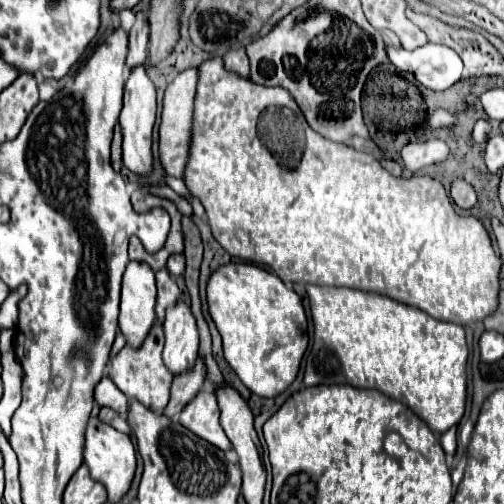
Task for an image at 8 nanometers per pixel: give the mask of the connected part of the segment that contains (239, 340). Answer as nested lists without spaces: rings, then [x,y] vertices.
[[[227,263],[215,269],[207,281],[207,307],[217,331],[223,337],[223,355],[231,369],[241,377],[241,383],[259,397],[277,397],[283,393],[297,377],[301,357],[307,349],[307,339],[299,329],[299,325],[307,325],[299,295],[293,289],[287,289],[275,273],[251,263]]]

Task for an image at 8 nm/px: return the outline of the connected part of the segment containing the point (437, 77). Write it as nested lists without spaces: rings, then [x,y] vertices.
[[[427,43],[415,51],[405,51],[389,45],[387,55],[399,71],[413,73],[421,85],[433,91],[445,91],[453,87],[463,73],[461,57],[445,45]]]

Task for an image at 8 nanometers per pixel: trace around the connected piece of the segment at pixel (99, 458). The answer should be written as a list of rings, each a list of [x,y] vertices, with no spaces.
[[[91,417],[85,437],[87,437],[87,441],[85,441],[85,463],[91,471],[91,477],[95,481],[103,483],[103,487],[107,489],[107,499],[111,503],[119,503],[125,497],[125,493],[129,491],[135,469],[137,469],[135,447],[131,443],[129,435],[115,431],[111,425],[101,423],[97,417]]]

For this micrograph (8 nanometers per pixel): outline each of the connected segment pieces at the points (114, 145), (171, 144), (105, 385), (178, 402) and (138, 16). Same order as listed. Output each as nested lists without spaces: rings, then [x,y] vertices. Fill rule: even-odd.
[[[119,125],[115,127],[115,133],[113,133],[113,141],[111,141],[111,167],[115,169],[115,171],[119,171],[121,169],[121,141],[123,141],[123,137],[121,137],[121,129],[119,129]]]
[[[185,69],[167,85],[163,97],[163,111],[159,123],[159,161],[165,173],[179,179],[183,177],[183,167],[187,163],[187,153],[189,153],[189,129],[191,129],[195,85],[197,85],[197,69]]]
[[[103,377],[103,379],[97,383],[93,397],[95,397],[95,403],[97,403],[99,407],[111,407],[111,409],[115,409],[121,417],[127,415],[129,401],[127,401],[127,397],[117,389],[117,385],[115,385],[109,377]]]
[[[197,359],[195,369],[191,369],[189,373],[183,373],[181,377],[173,379],[171,385],[171,399],[167,403],[165,415],[167,417],[175,417],[183,411],[183,407],[203,389],[203,379],[205,379],[205,365],[201,359]]]
[[[145,11],[135,13],[135,25],[129,31],[129,53],[127,53],[127,67],[133,69],[135,65],[143,65],[147,57],[147,41],[149,41],[149,21]]]

